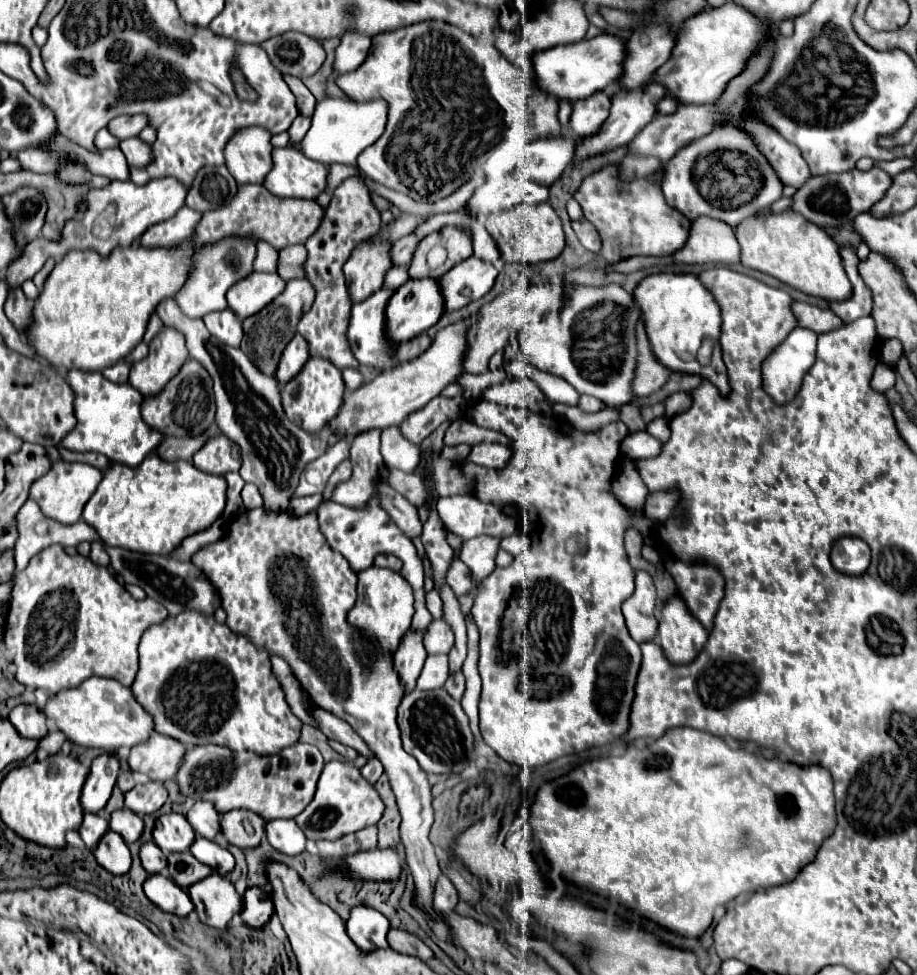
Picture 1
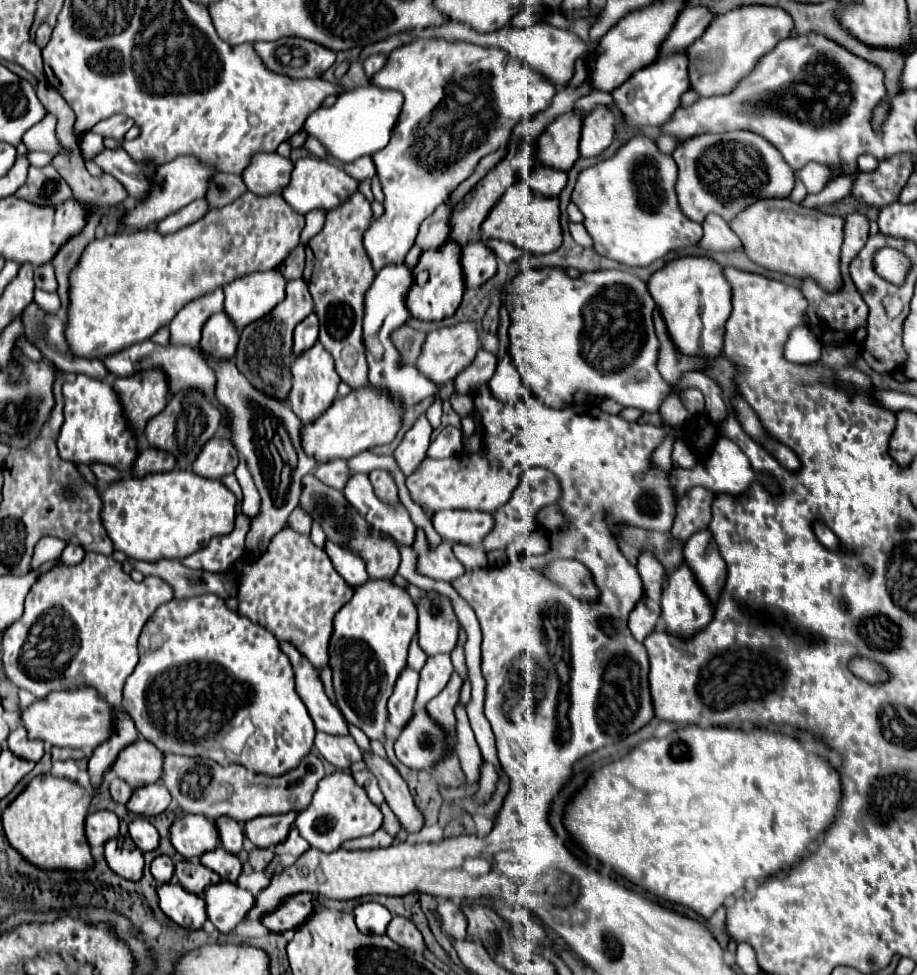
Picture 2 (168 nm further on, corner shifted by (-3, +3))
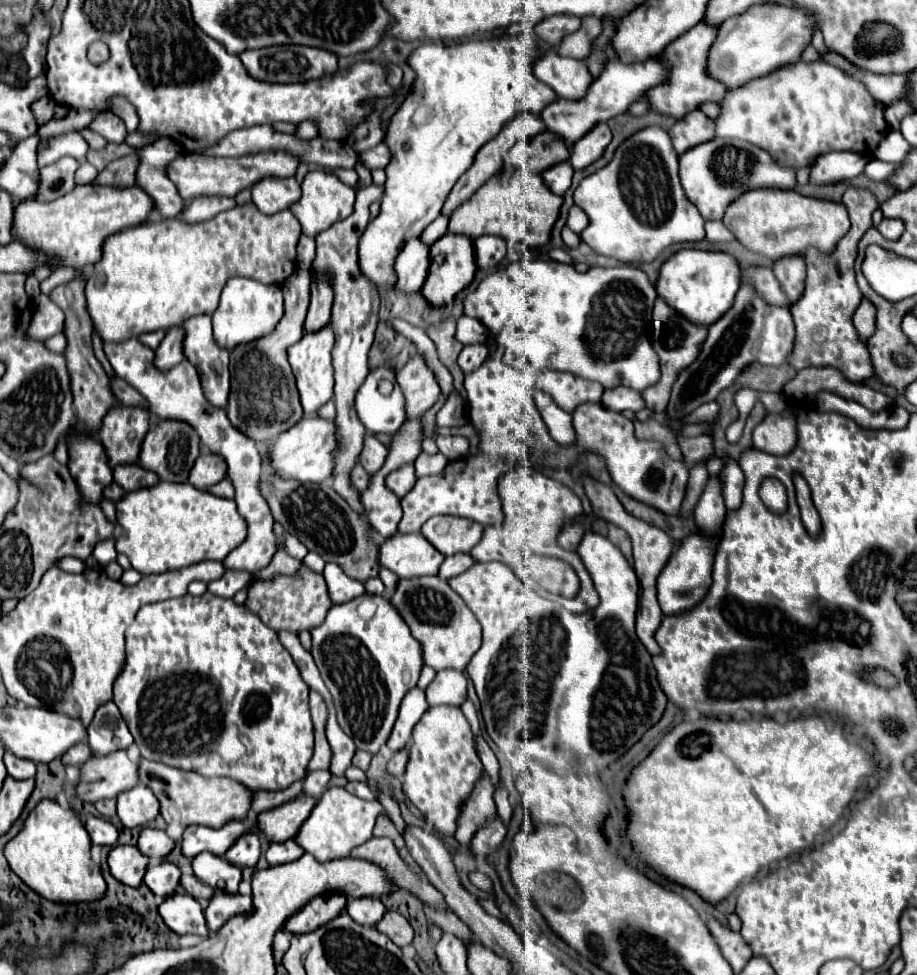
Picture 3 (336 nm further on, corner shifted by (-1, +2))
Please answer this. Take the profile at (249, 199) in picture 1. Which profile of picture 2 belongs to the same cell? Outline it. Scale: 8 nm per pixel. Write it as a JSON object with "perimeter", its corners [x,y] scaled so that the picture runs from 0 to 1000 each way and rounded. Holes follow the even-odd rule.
{"perimeter":[[[268,197],[264,199],[257,207],[244,211],[244,213],[233,213],[229,215],[220,226],[190,238],[190,240],[174,240],[170,234],[159,234],[159,236],[140,236],[140,238],[131,238],[131,240],[120,240],[120,242],[113,242],[111,246],[103,246],[94,252],[87,269],[83,271],[83,275],[79,277],[76,281],[76,314],[74,314],[74,336],[72,336],[72,347],[74,347],[74,353],[79,357],[81,363],[85,363],[87,367],[116,367],[118,363],[124,363],[124,361],[131,361],[144,353],[150,353],[150,351],[157,351],[161,349],[166,343],[170,343],[177,334],[183,334],[185,328],[194,322],[194,318],[198,318],[198,314],[203,314],[205,310],[209,308],[216,308],[225,302],[229,302],[233,295],[238,293],[244,293],[249,289],[253,289],[255,285],[262,285],[266,281],[275,281],[275,279],[288,279],[288,277],[299,277],[303,275],[314,263],[316,258],[327,250],[327,238],[332,234],[332,222],[321,217],[305,199],[297,199],[294,203],[286,203],[286,201],[279,201],[275,197]]]}

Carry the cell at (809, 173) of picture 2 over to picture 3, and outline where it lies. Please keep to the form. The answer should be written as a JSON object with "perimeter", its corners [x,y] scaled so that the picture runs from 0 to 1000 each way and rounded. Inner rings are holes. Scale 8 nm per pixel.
{"perimeter":[[[907,155],[907,159],[896,159],[888,165],[883,173],[885,190],[907,190],[936,182],[942,175],[942,169],[949,165],[949,159],[929,159],[920,155]]]}

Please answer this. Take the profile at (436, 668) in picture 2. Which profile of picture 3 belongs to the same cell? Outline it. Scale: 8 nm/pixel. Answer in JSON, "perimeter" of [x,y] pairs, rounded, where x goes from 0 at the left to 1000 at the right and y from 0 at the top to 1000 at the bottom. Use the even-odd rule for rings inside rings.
{"perimeter":[[[482,686],[465,707],[467,723],[504,723],[508,717],[508,694],[497,686]]]}

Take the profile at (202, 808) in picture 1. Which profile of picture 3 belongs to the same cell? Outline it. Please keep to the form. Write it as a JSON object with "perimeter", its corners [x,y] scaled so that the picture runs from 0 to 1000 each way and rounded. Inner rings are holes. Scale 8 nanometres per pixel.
{"perimeter":[[[279,852],[262,856],[244,879],[260,889],[277,889],[284,879],[284,856]]]}

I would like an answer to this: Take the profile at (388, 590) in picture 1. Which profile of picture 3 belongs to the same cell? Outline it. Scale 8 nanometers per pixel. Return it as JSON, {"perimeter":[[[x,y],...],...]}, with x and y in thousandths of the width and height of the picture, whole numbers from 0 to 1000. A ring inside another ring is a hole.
{"perimeter":[[[397,608],[379,618],[364,621],[358,627],[356,637],[349,643],[340,645],[340,674],[349,686],[358,709],[362,711],[371,746],[388,760],[390,768],[401,770],[406,774],[412,772],[412,768],[423,760],[438,715],[445,707],[454,703],[460,684],[458,662],[454,659],[454,655],[449,655],[434,625],[427,621],[425,614],[403,608]]]}

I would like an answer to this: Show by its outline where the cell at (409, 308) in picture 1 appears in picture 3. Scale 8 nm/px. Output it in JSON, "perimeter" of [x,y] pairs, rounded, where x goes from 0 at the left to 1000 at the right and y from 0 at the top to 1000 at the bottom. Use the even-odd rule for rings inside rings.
{"perimeter":[[[486,239],[484,243],[480,243],[471,253],[469,253],[469,264],[478,264],[482,266],[480,272],[471,270],[467,276],[467,284],[465,290],[460,294],[460,303],[467,309],[467,313],[471,315],[489,315],[495,305],[513,292],[513,288],[517,286],[517,278],[519,278],[519,270],[517,270],[517,255],[515,255],[515,245],[506,245],[506,241],[493,241]]]}

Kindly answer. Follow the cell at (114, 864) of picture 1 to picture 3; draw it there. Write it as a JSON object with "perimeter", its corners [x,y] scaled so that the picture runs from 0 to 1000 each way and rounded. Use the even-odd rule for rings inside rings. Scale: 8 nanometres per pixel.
{"perimeter":[[[126,867],[118,875],[118,887],[131,906],[150,910],[159,893],[161,879],[155,877],[146,867]]]}

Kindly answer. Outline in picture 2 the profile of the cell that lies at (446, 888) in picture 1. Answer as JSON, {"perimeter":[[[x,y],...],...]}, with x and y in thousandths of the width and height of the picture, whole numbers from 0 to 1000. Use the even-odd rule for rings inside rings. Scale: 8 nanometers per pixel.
{"perimeter":[[[480,923],[478,937],[480,937],[480,944],[482,944],[482,954],[491,962],[495,962],[495,964],[508,964],[510,962],[510,958],[508,958],[508,942],[506,942],[506,937],[502,935],[502,931],[495,925]]]}

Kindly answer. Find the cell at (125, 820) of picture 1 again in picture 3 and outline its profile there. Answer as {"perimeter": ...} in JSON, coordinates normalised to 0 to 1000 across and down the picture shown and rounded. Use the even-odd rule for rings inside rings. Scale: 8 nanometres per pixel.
{"perimeter":[[[157,848],[150,858],[150,871],[164,881],[181,879],[190,869],[190,863],[177,850],[161,850]]]}

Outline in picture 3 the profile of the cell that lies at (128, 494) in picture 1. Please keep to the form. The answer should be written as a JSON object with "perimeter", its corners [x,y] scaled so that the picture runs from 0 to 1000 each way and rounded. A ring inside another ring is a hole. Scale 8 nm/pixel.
{"perimeter":[[[174,493],[168,499],[137,506],[126,516],[126,536],[133,543],[126,553],[126,565],[137,569],[155,590],[205,582],[222,573],[242,575],[268,549],[268,536],[253,512],[218,504],[207,495]]]}

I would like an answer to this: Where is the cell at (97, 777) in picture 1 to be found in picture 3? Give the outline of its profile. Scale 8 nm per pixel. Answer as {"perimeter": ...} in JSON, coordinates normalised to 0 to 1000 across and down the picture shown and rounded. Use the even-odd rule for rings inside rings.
{"perimeter":[[[113,721],[107,725],[100,742],[96,744],[96,762],[100,774],[118,774],[129,768],[140,768],[144,764],[144,754],[124,721]]]}

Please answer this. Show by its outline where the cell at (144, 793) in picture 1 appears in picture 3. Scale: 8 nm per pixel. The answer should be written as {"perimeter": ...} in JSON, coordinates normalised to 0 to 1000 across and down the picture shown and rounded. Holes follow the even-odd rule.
{"perimeter":[[[155,803],[144,811],[129,815],[129,838],[135,848],[155,848],[161,840],[172,838],[174,822],[166,815],[166,809]]]}

